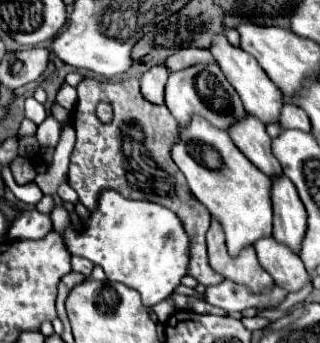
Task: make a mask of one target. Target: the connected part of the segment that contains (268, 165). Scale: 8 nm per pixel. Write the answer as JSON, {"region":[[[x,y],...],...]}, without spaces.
{"region":[[[246,115],[246,119],[238,121],[230,127],[230,137],[236,143],[236,147],[270,179],[278,177],[282,173],[282,167],[278,159],[270,151],[270,137],[266,133],[264,123],[260,123],[256,117]]]}

